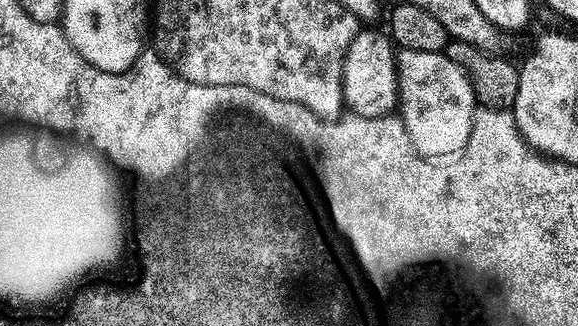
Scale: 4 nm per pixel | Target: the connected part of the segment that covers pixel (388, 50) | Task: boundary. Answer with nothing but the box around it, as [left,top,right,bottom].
[344,27,397,117]

